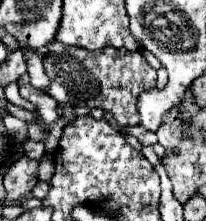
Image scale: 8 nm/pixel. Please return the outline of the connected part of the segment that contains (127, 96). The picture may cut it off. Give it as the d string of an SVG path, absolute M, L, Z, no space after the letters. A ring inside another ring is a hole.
M52 39L42 53L44 71L50 77L50 83L44 89L46 95L58 103L72 103L74 107L100 107L102 111L112 113L112 117L124 127L140 125L140 115L136 109L138 95L156 87L156 71L146 63L144 55L114 47L88 51L80 47L66 47L56 39Z

